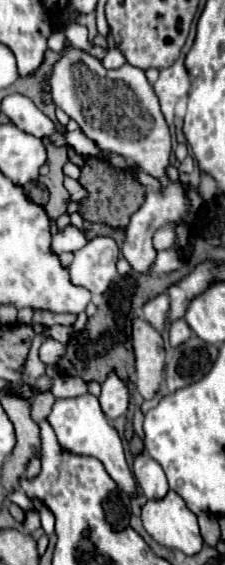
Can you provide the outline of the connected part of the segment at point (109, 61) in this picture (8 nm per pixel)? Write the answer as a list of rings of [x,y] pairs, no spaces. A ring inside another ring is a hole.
[[[111,48],[109,54],[103,58],[103,66],[105,68],[119,68],[123,64],[125,64],[125,56],[117,48]]]

